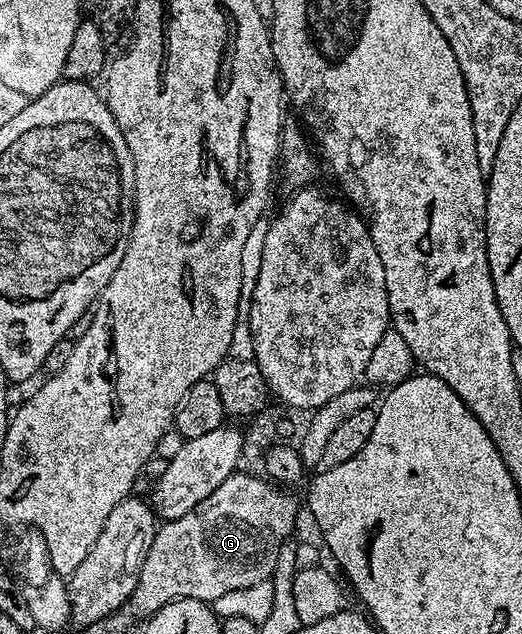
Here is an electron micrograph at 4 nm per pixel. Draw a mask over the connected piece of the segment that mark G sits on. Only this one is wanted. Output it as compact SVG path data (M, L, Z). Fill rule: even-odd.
M236 470L224 478L224 482L220 482L220 486L216 486L216 490L212 490L204 502L188 510L188 514L180 514L180 518L165 521L155 531L154 541L142 560L136 590L132 590L128 601L132 615L149 618L173 600L212 602L216 598L224 598L224 594L232 594L232 590L245 590L247 586L264 584L271 579L280 546L295 535L294 523L298 520L300 500L290 493L293 491L283 490L277 483L267 482L261 475L249 476L242 471Z

